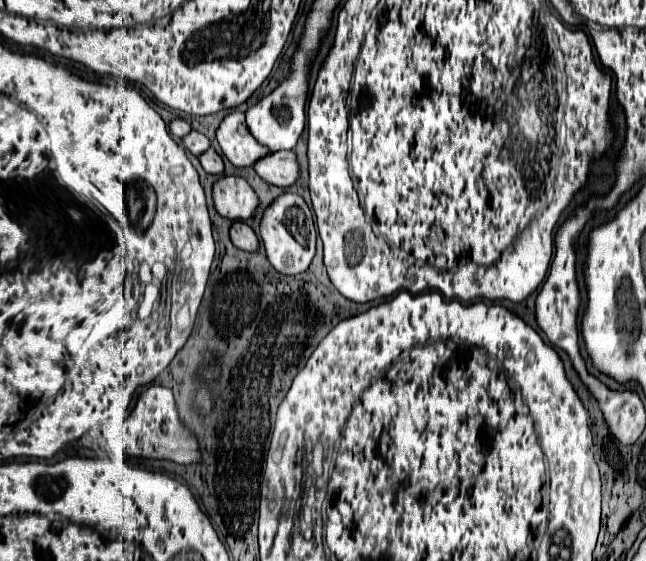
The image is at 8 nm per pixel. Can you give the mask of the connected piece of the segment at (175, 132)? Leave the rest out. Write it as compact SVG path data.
M176 118L176 120L172 120L172 122L170 122L170 132L172 132L172 136L174 136L176 140L184 138L190 130L192 130L192 128L190 128L190 124L188 124L188 122L184 122L184 120L180 120L180 118Z

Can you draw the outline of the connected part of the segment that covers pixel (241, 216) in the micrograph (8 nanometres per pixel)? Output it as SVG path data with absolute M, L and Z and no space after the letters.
M222 176L214 184L216 210L228 220L248 220L260 204L258 194L240 176Z

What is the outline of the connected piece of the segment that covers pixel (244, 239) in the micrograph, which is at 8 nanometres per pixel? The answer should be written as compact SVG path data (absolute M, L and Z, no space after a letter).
M234 222L230 228L230 238L236 248L242 248L246 252L258 250L258 236L246 222Z

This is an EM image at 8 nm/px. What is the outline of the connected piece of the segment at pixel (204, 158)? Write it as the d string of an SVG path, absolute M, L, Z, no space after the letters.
M210 148L208 152L204 152L204 154L200 156L200 162L202 162L202 168L204 168L208 174L222 174L222 172L224 172L222 156L216 154L214 148Z

